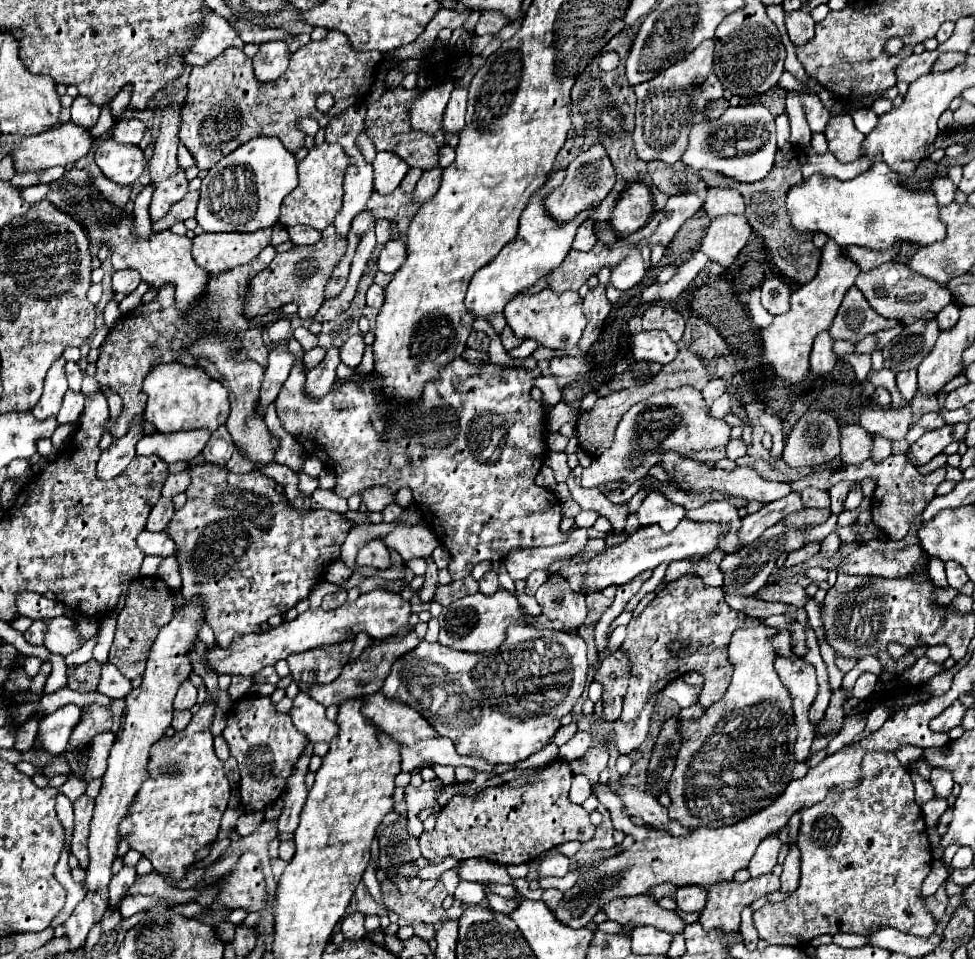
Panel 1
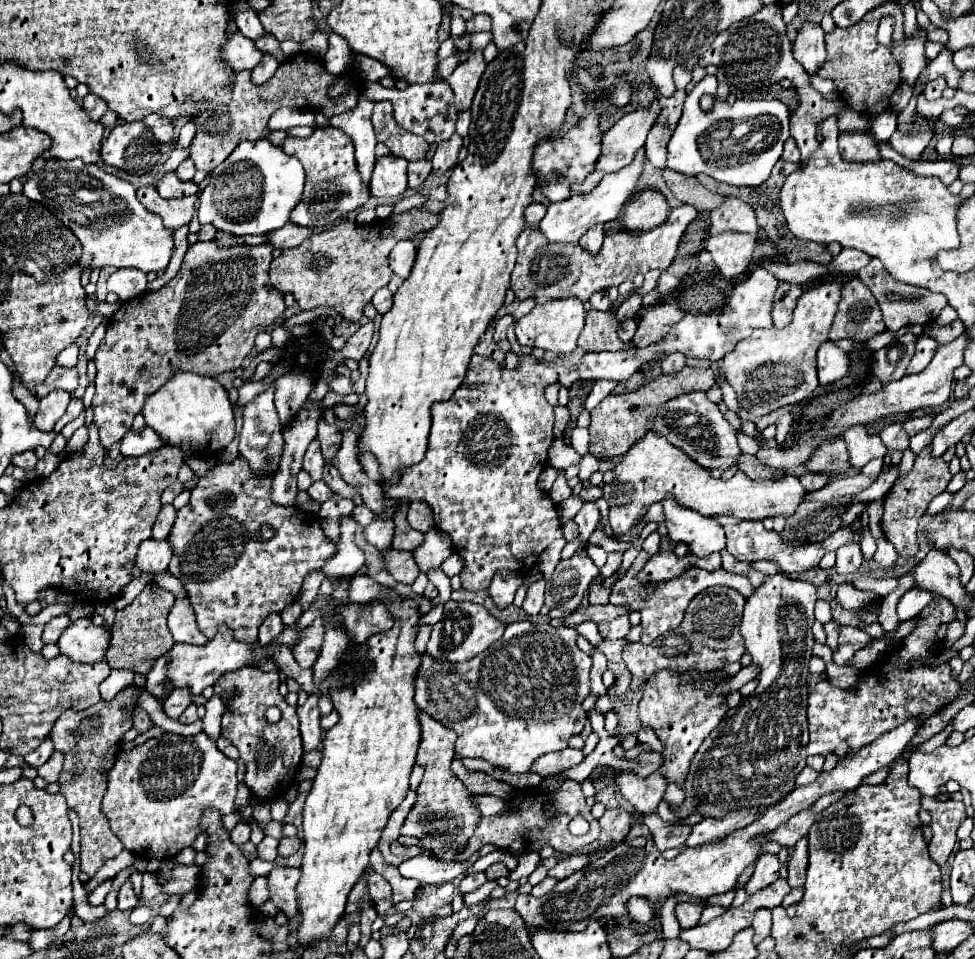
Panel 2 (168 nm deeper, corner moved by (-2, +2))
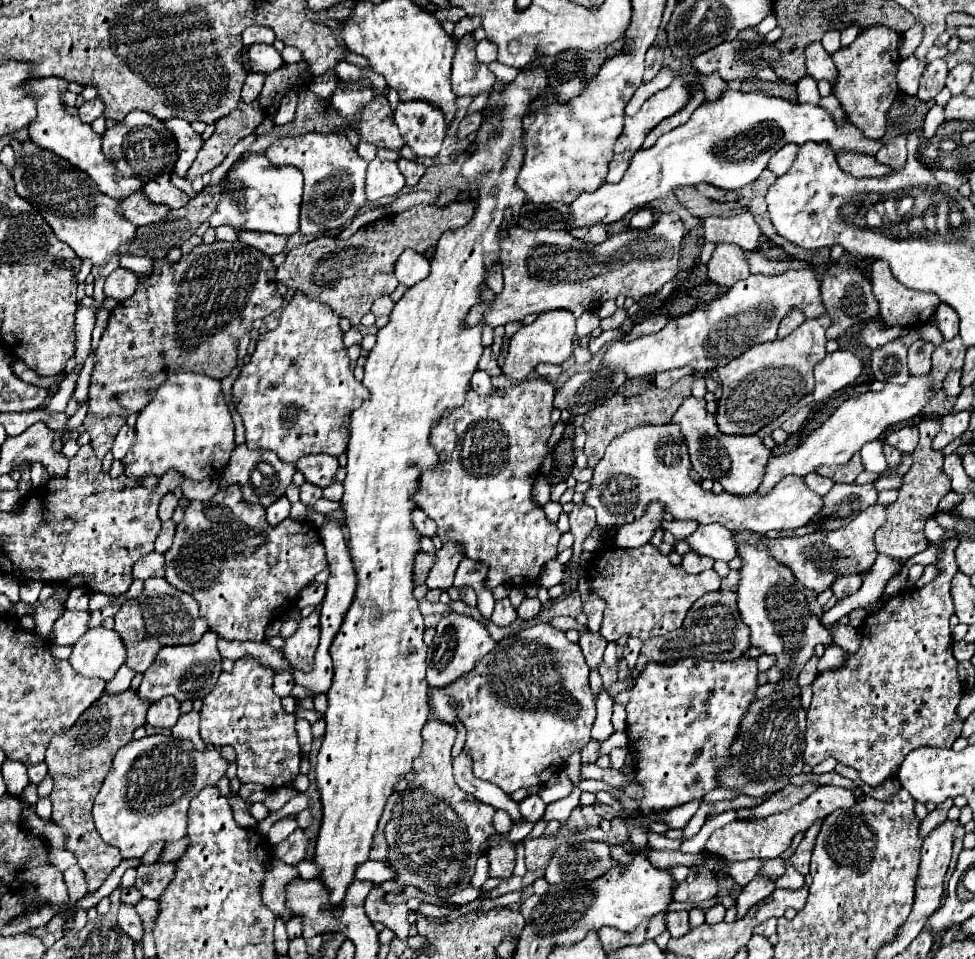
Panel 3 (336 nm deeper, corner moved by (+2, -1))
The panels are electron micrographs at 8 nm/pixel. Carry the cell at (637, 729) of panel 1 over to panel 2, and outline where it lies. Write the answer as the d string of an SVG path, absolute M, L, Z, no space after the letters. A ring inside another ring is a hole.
M667 783L664 799L667 801L669 807L678 807L685 800L683 790L675 783Z

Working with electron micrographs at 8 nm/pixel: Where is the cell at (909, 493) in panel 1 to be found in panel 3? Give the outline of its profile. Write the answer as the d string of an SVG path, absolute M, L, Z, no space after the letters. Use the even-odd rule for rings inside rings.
M923 420L919 426L919 446L913 452L913 466L905 474L905 482L899 490L899 498L895 504L887 506L887 522L875 534L875 546L879 554L887 554L897 560L907 560L919 552L923 552L929 542L925 538L925 522L927 518L937 514L937 504L945 494L951 492L951 480L943 472L943 452L935 452L931 448L931 440L941 428L941 420Z

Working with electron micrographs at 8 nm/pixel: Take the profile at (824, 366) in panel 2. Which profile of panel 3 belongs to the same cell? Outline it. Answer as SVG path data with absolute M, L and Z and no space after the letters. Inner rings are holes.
M837 350L833 354L827 354L823 362L815 366L815 402L827 400L833 392L851 386L855 378L861 374L861 360L847 350Z

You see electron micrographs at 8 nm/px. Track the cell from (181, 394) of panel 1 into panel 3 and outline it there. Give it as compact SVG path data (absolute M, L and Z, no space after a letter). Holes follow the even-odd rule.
M193 372L173 374L159 386L151 404L139 412L135 442L121 460L123 474L139 480L175 470L193 482L217 476L227 466L235 448L233 430L233 418L219 380Z

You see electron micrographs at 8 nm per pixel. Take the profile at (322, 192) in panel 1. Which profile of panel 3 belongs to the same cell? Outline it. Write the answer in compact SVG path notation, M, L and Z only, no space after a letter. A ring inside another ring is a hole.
M303 134L299 138L281 138L265 154L273 166L295 166L305 176L305 192L301 204L301 232L319 236L321 232L343 226L355 218L367 204L365 172L367 162L359 158L345 134Z

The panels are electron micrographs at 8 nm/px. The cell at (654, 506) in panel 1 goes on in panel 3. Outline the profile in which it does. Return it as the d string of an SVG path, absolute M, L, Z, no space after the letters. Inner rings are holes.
M707 524L699 526L695 534L687 538L691 548L703 556L709 556L713 560L731 562L737 556L737 546L733 540L733 534L719 526L719 524Z

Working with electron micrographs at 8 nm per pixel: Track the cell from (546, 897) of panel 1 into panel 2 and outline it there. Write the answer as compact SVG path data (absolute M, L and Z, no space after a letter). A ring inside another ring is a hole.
M545 877L539 885L535 885L535 887L533 887L531 895L535 895L535 897L547 895L547 893L551 893L551 891L555 889L555 883L557 883L557 879L553 879L553 877Z

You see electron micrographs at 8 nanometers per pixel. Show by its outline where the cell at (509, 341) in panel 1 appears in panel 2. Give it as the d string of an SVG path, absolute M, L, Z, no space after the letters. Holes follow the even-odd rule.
M505 315L505 317L501 317L501 319L495 321L495 335L493 335L493 337L495 337L495 341L497 341L499 345L505 345L505 343L507 343L507 341L505 341L505 339L507 339L507 329L513 325L513 321L515 321L513 315Z

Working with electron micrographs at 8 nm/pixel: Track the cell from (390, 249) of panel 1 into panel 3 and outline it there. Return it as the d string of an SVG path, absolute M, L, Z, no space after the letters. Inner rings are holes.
M405 250L397 264L395 264L395 274L397 274L397 280L401 284L405 284L407 288L411 288L413 284L417 284L419 280L427 278L427 274L431 272L431 266L429 266L429 258L415 252L415 250Z

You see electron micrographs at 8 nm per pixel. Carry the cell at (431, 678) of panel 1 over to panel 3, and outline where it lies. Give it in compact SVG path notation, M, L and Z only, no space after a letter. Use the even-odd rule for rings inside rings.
M547 622L529 626L515 636L497 642L495 650L487 654L463 678L447 688L431 692L431 704L437 718L443 722L459 720L467 728L465 750L473 756L473 774L479 780L497 784L507 794L519 788L543 786L559 774L573 752L581 752L591 740L591 726L595 722L595 702L589 686L589 666L579 650L565 638L565 632Z

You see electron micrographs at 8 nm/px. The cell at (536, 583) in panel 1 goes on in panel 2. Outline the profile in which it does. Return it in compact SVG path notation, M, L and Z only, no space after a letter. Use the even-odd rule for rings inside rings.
M539 579L529 585L529 591L523 603L523 611L527 615L539 615L539 609L543 607L543 591L545 591L545 579Z

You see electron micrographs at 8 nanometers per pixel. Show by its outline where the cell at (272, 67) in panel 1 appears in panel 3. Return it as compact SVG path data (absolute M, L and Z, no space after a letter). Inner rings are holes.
M255 72L247 74L247 80L245 80L245 86L243 86L243 92L241 92L241 100L243 102L255 100L261 94L263 82L265 82L265 76L263 74L255 74Z

